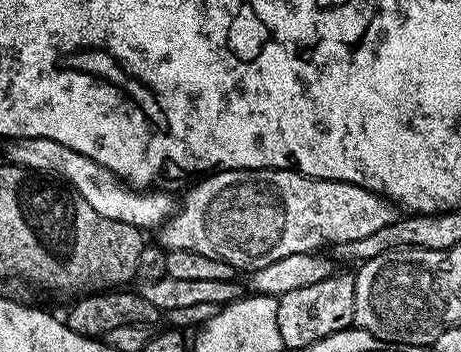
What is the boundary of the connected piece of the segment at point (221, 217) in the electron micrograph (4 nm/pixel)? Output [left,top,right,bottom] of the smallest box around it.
[159,170,398,272]

